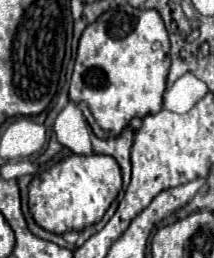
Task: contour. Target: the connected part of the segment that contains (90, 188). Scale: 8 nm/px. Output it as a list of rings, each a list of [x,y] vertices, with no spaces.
[[[102,154],[90,156],[68,156],[48,168],[46,172],[32,178],[30,190],[30,214],[38,226],[48,232],[64,234],[70,230],[82,230],[102,220],[110,204],[116,200],[122,188],[120,166],[114,158]]]

